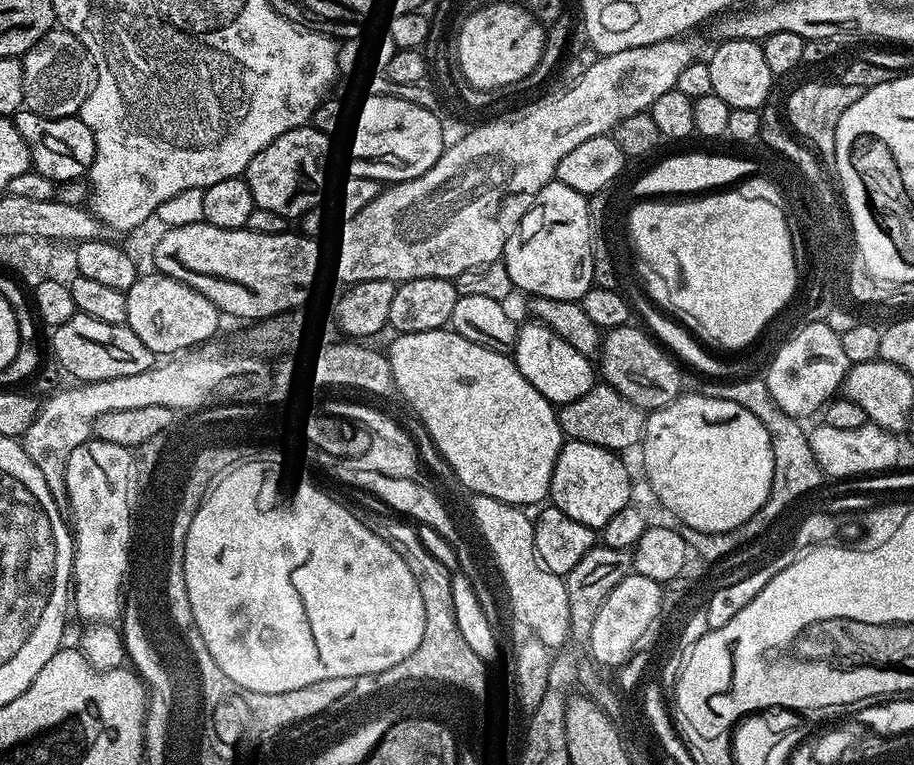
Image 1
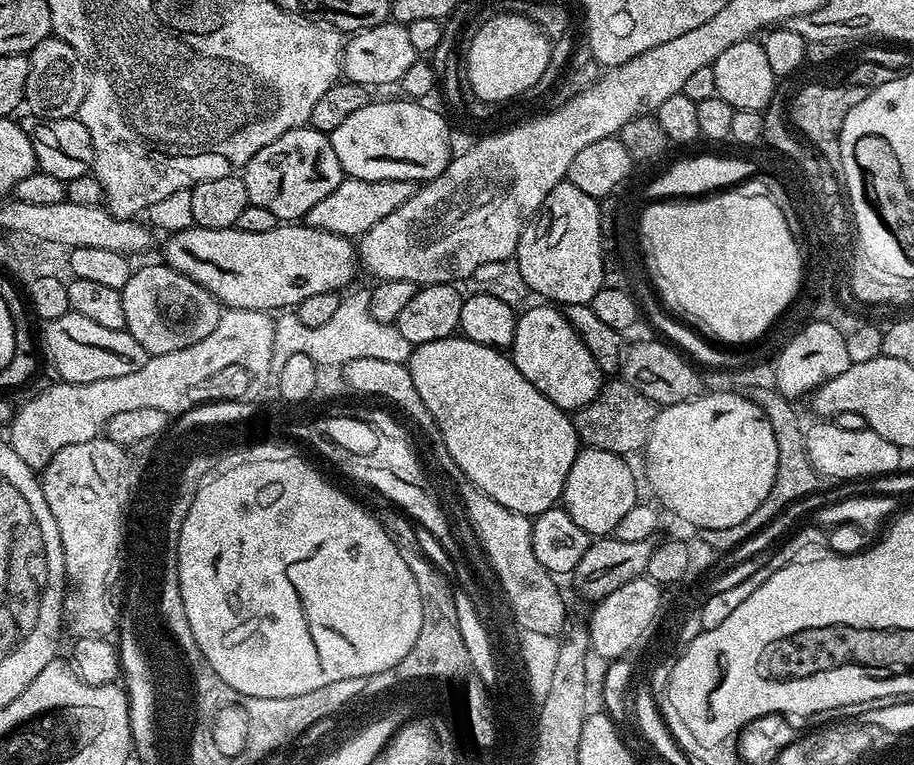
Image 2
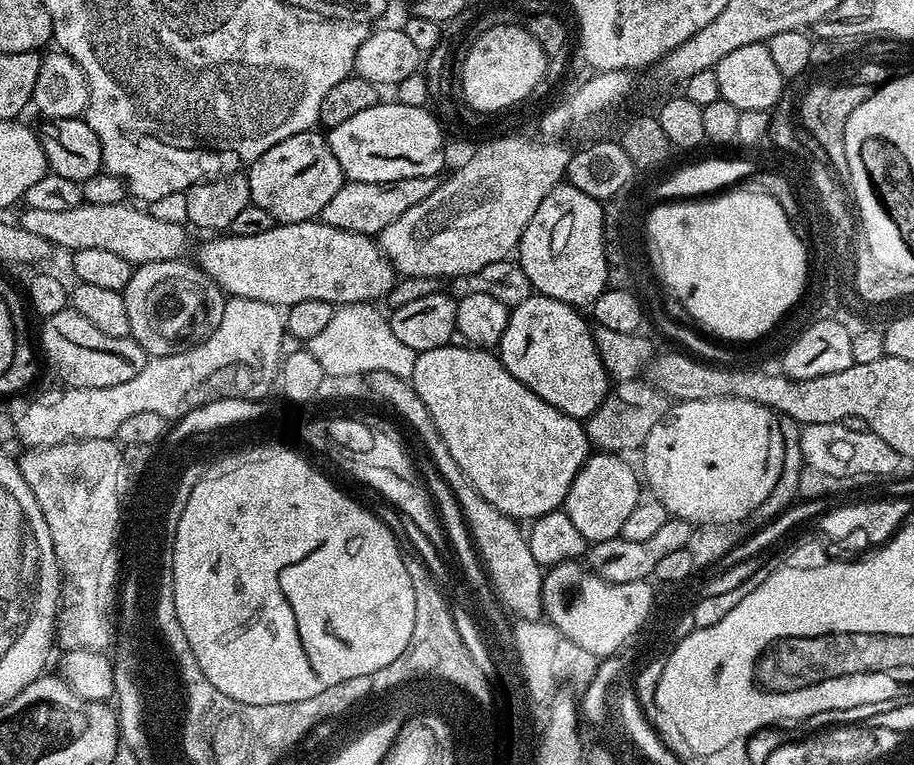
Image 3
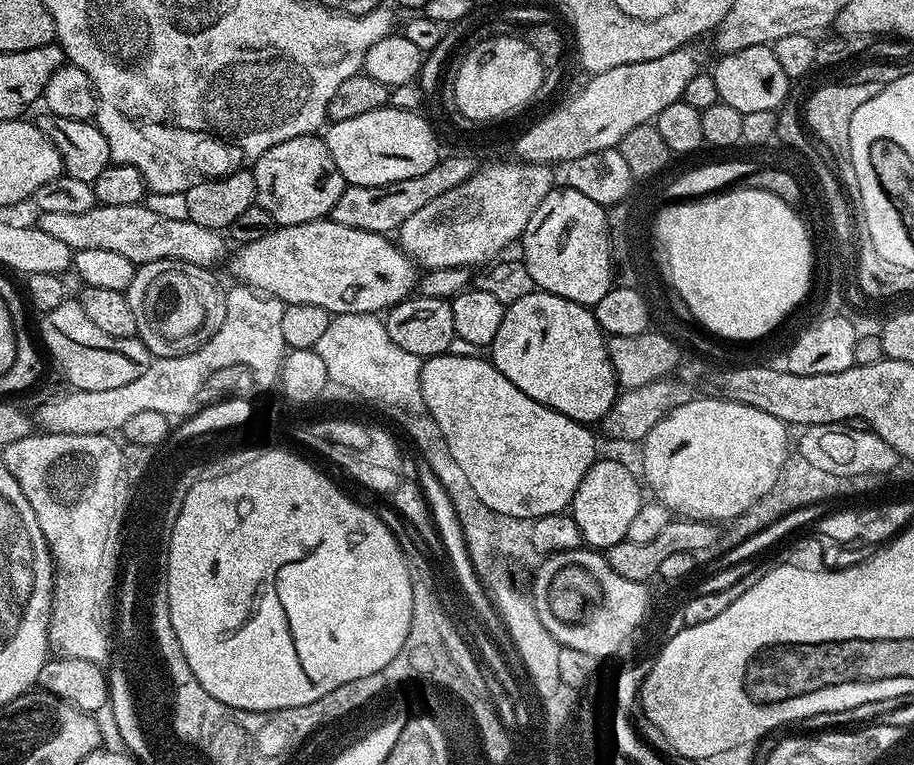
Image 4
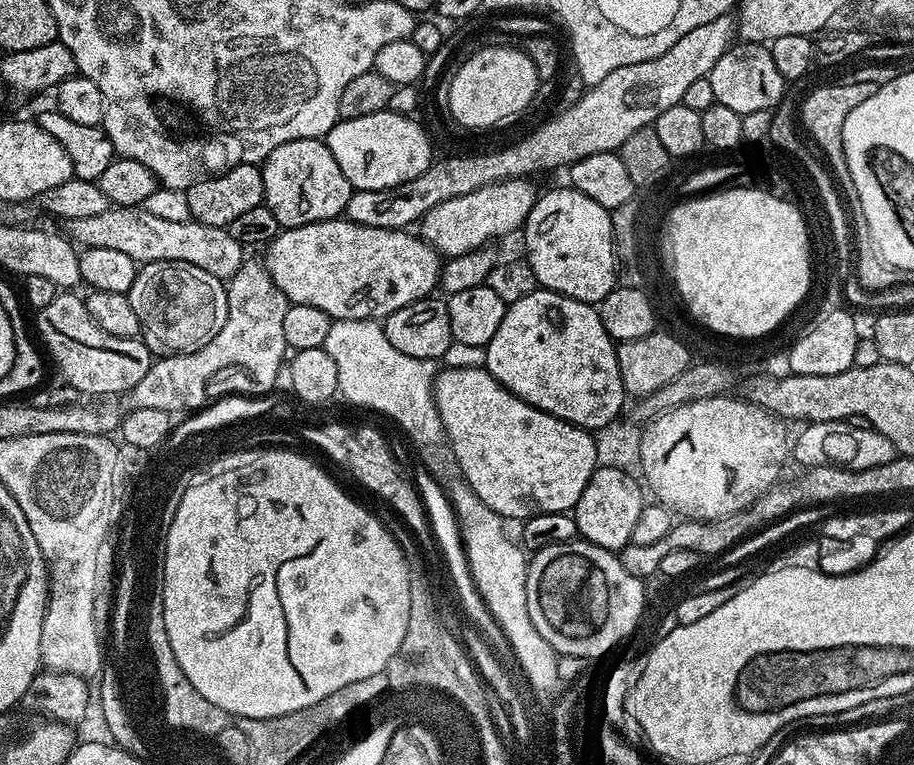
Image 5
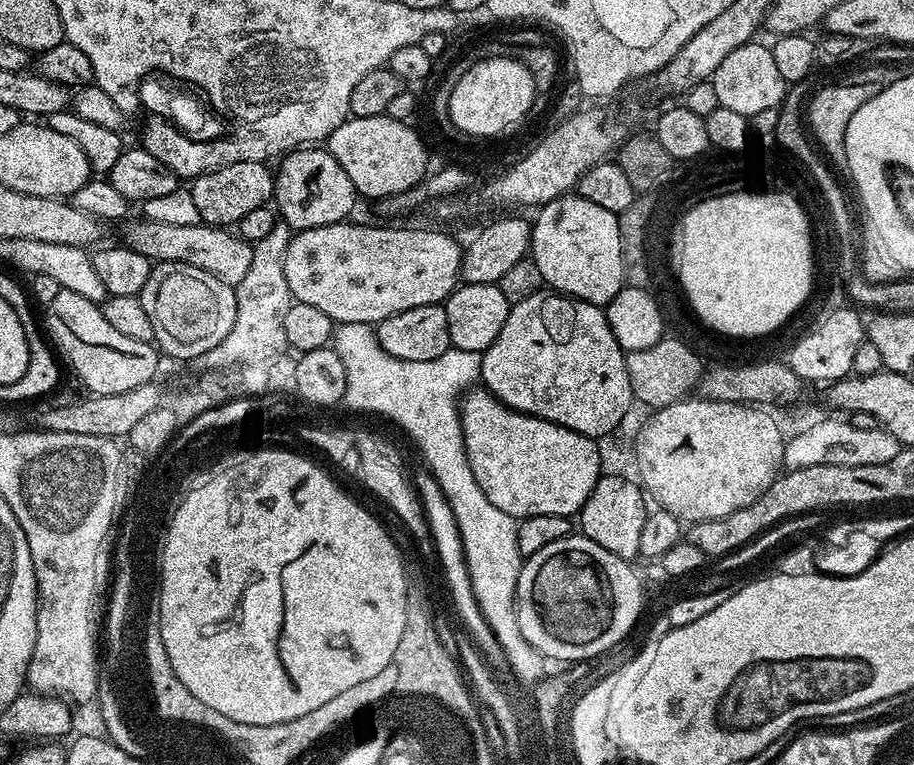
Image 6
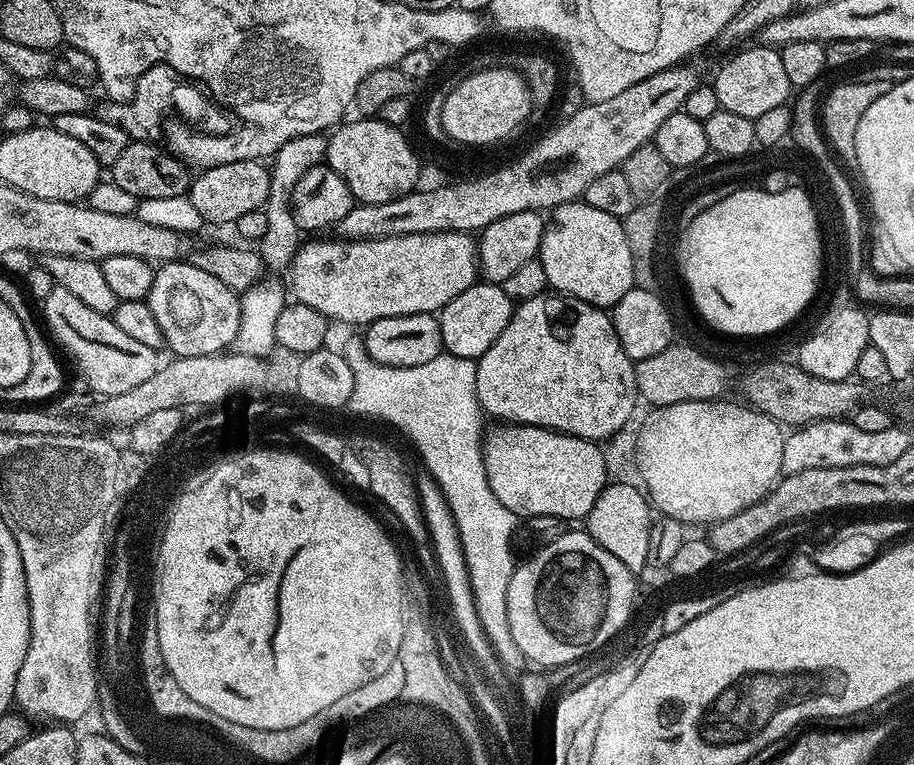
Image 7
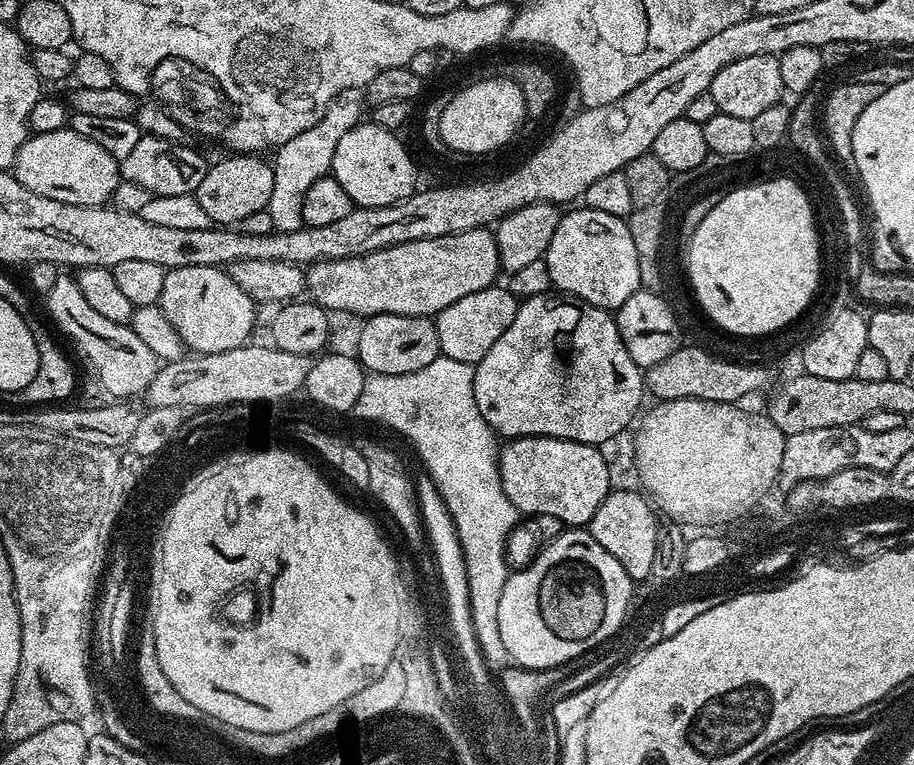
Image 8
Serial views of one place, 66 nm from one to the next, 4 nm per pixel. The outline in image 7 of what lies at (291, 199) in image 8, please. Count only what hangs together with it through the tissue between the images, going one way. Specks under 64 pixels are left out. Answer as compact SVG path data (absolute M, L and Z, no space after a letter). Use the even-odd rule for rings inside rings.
M305 134L294 138L284 144L274 155L269 169L270 194L263 209L262 216L268 219L268 229L260 240L258 251L260 259L264 261L269 269L287 269L296 257L296 250L302 243L302 229L298 222L294 222L294 214L291 209L291 198L294 186L302 174L306 174L308 168L321 163L328 151L328 140L320 134Z

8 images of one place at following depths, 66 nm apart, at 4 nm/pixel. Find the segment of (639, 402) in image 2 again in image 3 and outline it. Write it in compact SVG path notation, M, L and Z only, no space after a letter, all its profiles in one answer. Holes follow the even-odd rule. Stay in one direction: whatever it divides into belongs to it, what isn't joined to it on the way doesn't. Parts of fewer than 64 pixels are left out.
M643 379L622 380L611 385L608 397L600 403L598 410L583 421L584 433L588 436L589 445L601 452L629 454L643 449L646 438L658 422L670 411L670 397L652 387Z

